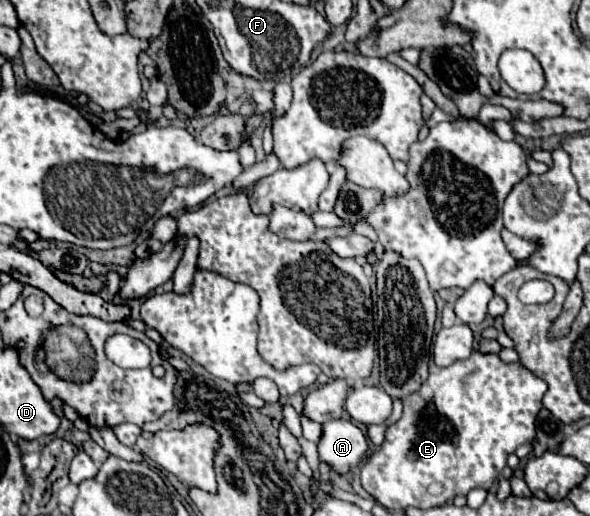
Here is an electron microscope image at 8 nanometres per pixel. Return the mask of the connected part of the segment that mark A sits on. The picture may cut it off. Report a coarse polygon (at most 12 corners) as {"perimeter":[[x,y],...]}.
{"perimeter":[[341,417],[323,425],[319,457],[345,475],[361,463],[367,439]]}

